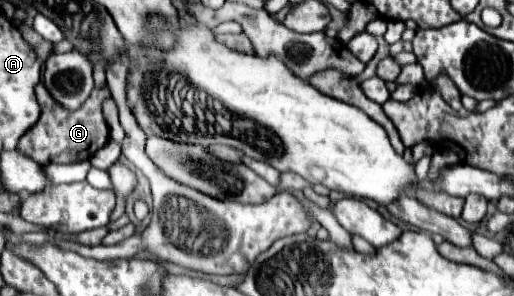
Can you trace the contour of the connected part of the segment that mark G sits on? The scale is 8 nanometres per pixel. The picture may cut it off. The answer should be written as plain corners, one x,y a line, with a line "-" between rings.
36,84
34,88
38,104
40,104
40,120
20,138
16,150
34,162
46,166
46,164
70,164
70,162
82,162
90,160
96,150
100,150
108,142
108,124
102,116
102,102
110,96
110,90
94,88
90,98
84,102
80,110
62,110
56,106
56,102
50,98
48,90
42,84

